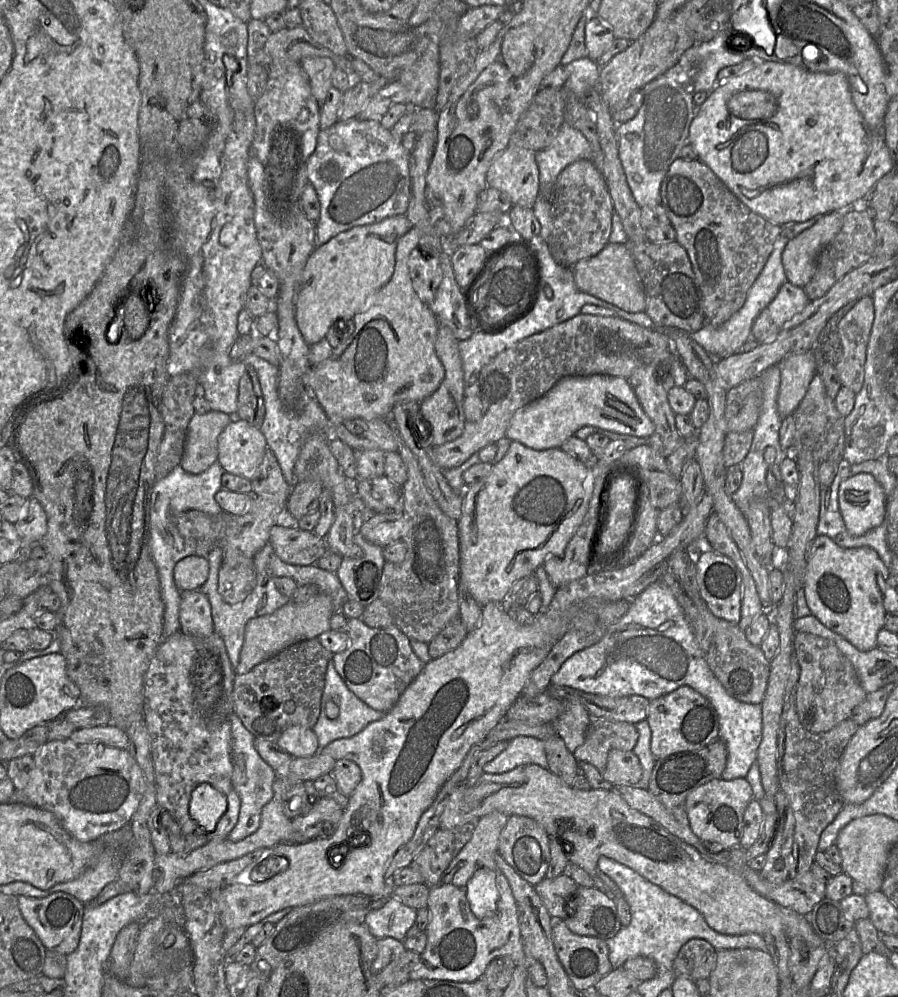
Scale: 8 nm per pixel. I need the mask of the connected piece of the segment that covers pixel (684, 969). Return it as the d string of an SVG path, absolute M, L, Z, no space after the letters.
M693 938L679 950L673 961L675 975L692 981L709 978L716 966L717 950L706 940Z

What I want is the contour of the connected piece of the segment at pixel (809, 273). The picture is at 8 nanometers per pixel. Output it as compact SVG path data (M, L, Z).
M843 212L822 215L809 229L791 239L782 253L786 279L804 287L814 276L820 252L833 241L843 224Z

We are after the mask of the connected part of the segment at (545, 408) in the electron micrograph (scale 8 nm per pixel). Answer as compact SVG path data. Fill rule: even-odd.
M593 374L562 377L547 393L514 413L505 437L535 450L546 450L560 448L583 426L646 438L655 431L654 423L644 412L627 379Z

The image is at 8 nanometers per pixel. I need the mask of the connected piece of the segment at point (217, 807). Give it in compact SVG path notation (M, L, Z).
M208 783L199 784L191 794L190 816L205 830L213 831L227 808L223 793Z

